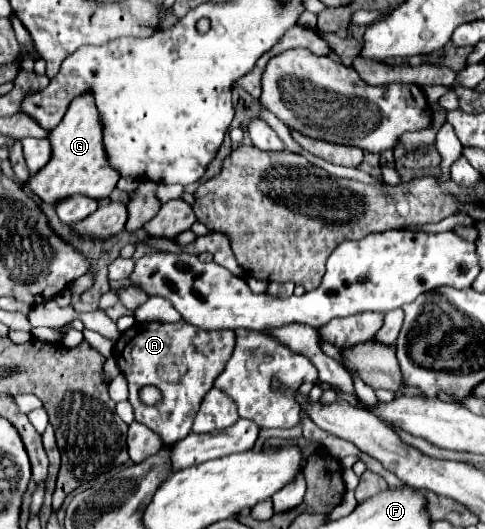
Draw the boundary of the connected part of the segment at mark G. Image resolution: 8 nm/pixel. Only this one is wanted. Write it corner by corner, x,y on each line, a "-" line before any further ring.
80,95
70,103
62,123
48,133
48,141
52,149
50,161
28,179
28,189
44,203
56,205
70,195
86,195
100,201
116,189
120,175
106,163
104,147
100,149
102,127
98,123
98,111
90,95

